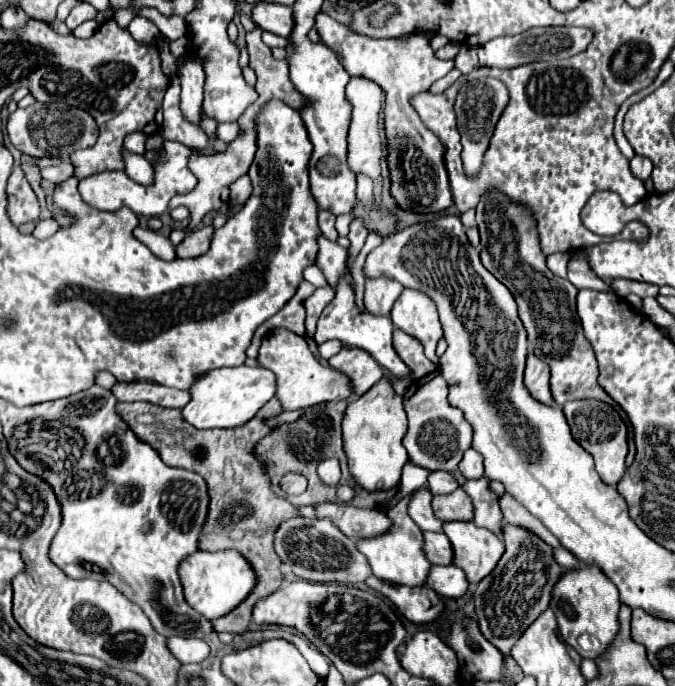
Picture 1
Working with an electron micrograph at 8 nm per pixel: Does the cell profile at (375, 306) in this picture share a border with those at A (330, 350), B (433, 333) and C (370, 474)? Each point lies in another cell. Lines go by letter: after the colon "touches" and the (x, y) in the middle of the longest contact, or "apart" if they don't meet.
A: apart
B: touches (396, 300)
C: apart

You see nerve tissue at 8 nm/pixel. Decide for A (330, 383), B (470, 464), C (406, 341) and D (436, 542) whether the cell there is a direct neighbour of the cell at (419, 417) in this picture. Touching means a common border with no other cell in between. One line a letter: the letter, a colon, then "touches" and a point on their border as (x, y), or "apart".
A: apart
B: touches (462, 457)
C: touches (425, 375)
D: apart

